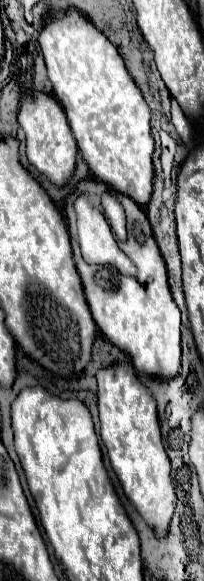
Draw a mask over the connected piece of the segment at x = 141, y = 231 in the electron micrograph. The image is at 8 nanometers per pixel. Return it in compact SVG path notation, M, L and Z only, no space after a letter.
M115 192L115 198L123 204L127 214L127 240L123 242L123 252L131 258L137 266L135 276L123 276L119 270L111 266L95 266L87 264L81 256L77 232L71 222L71 244L73 244L73 258L85 288L87 304L91 308L93 320L103 336L113 342L119 350L127 352L133 360L137 372L161 378L173 378L181 370L181 312L171 298L169 282L167 282L167 268L153 238L151 224L145 212L133 202L129 196Z

